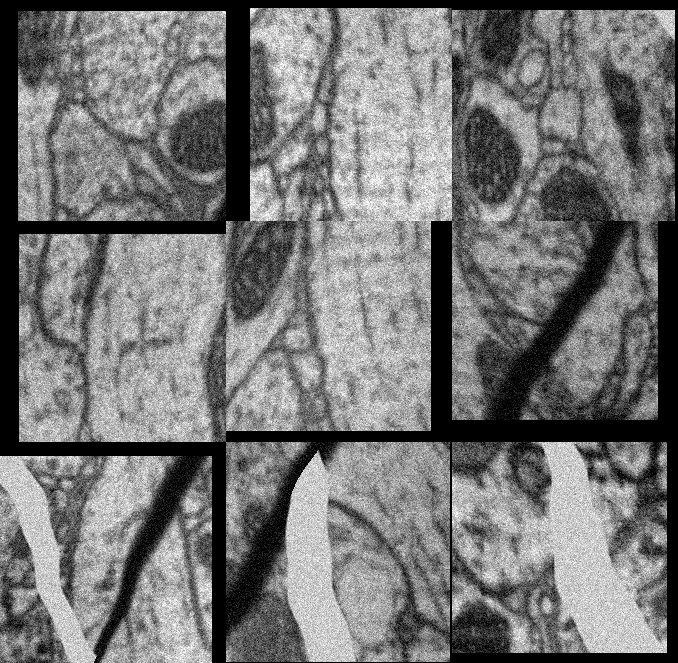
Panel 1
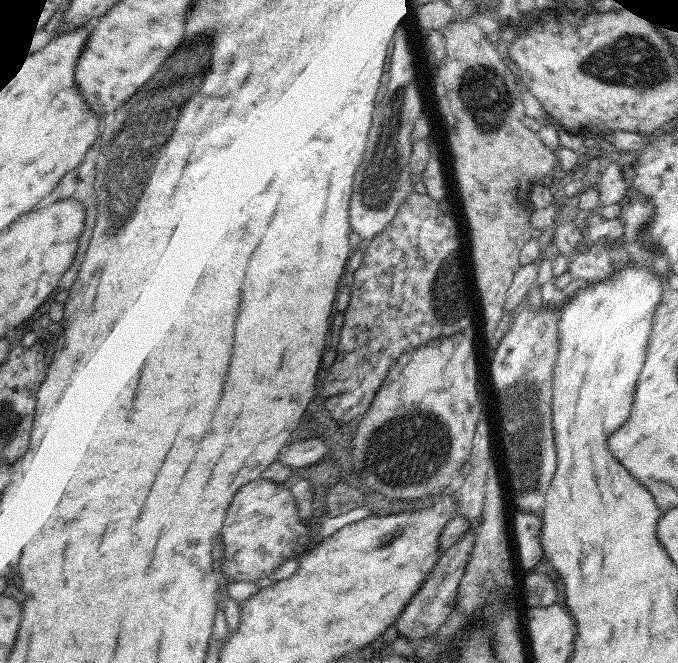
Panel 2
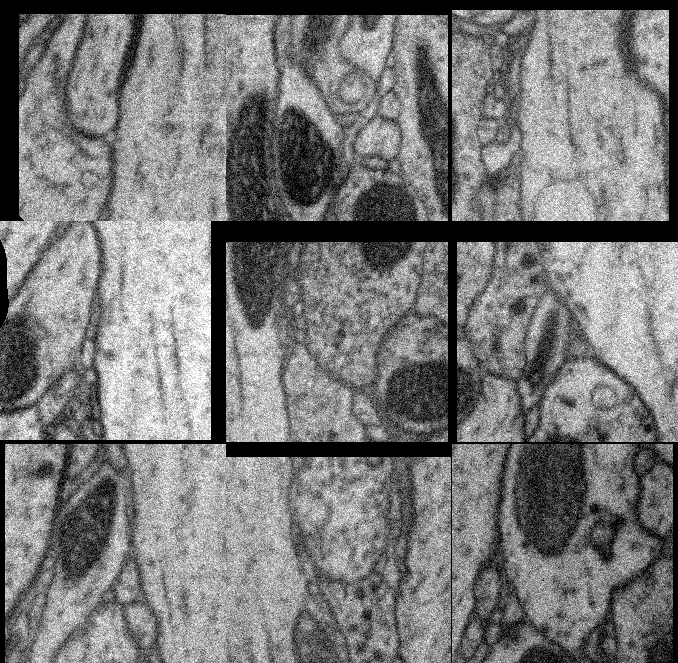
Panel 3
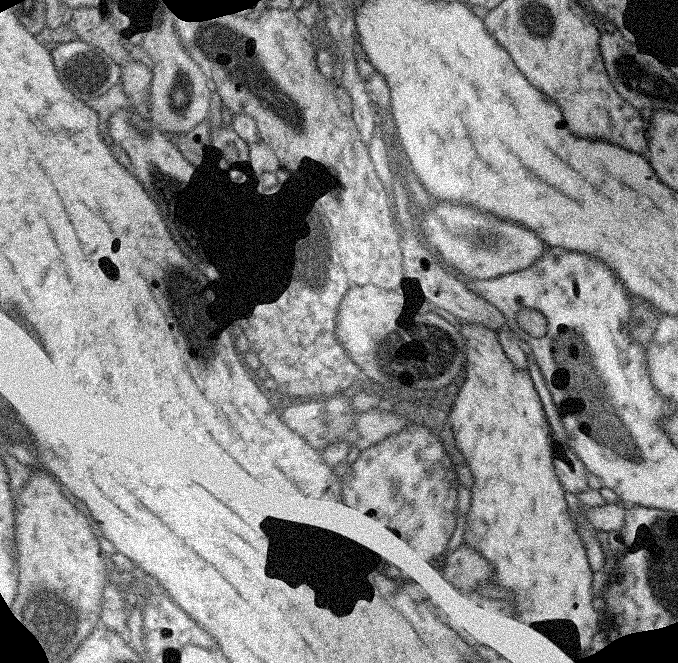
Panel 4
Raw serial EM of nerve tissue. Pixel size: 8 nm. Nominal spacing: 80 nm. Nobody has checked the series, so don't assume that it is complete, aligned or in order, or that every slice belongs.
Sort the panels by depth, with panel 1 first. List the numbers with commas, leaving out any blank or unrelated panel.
1, 3, 4, 2

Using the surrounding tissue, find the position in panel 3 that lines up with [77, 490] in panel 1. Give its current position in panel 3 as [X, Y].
[510, 45]

